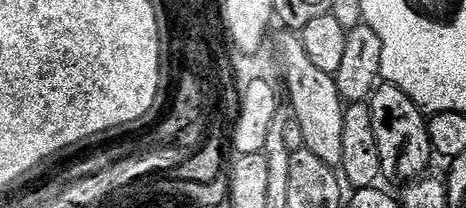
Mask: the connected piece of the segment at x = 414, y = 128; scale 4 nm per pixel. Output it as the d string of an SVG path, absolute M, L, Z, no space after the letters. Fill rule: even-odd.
M382 83L371 97L372 118L375 126L375 142L379 145L379 162L382 173L393 180L405 180L412 182L422 179L429 168L429 163L435 160L435 153L431 146L429 137L429 122L426 113L420 108L412 98L403 94L399 86Z

